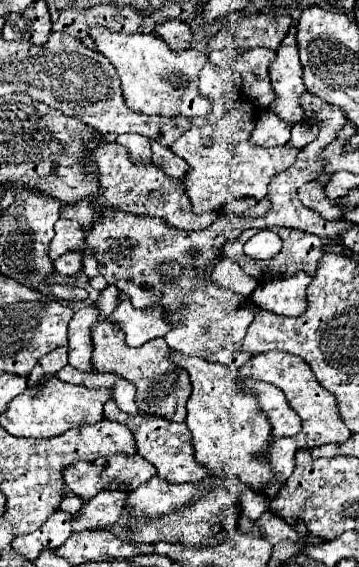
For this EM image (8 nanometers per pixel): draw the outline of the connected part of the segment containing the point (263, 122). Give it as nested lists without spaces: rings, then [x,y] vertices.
[[[264,111],[256,121],[256,129],[252,131],[250,143],[262,145],[262,147],[286,145],[290,139],[290,129],[292,129],[292,123],[284,123],[272,111]]]

